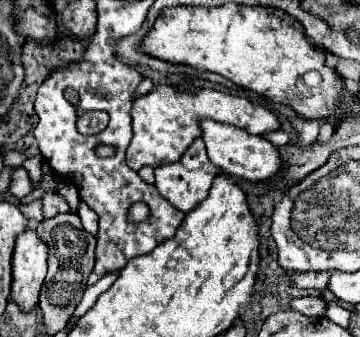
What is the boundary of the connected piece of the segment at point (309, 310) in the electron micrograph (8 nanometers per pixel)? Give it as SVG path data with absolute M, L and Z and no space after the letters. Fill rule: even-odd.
M305 296L305 298L295 298L289 302L291 310L301 312L305 316L323 316L325 312L325 300L323 298L313 298L313 296Z

